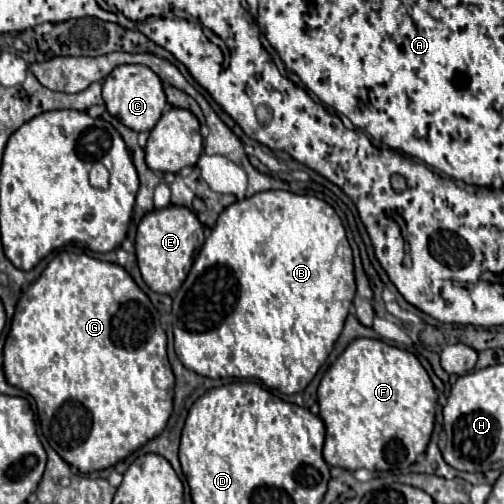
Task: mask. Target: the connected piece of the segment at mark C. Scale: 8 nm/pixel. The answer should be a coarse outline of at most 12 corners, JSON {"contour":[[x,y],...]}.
{"contour":[[118,65],[102,85],[108,113],[150,131],[168,105],[146,65]]}

